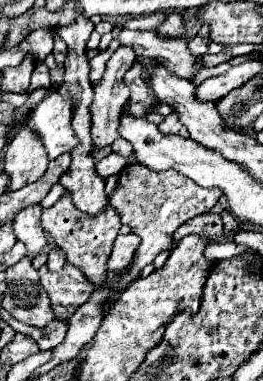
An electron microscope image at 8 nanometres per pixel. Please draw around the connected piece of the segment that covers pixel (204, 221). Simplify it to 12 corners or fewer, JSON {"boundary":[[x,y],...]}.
{"boundary":[[201,214],[175,230],[179,242],[189,234],[225,242],[219,214]]}

